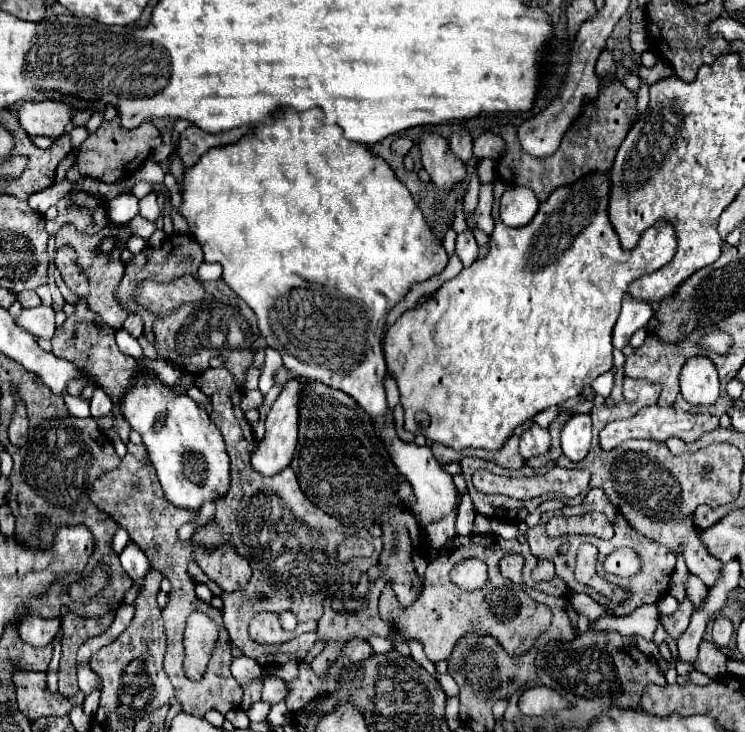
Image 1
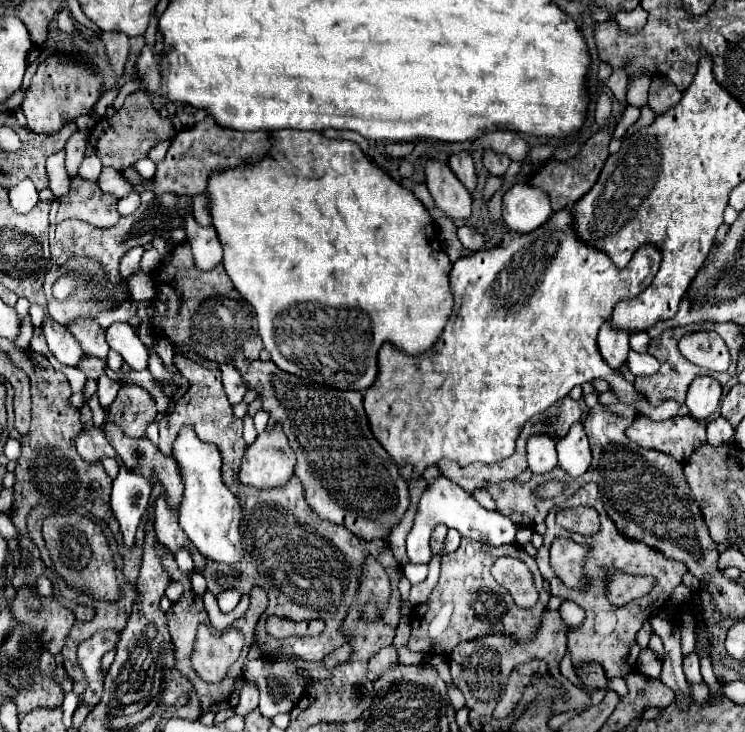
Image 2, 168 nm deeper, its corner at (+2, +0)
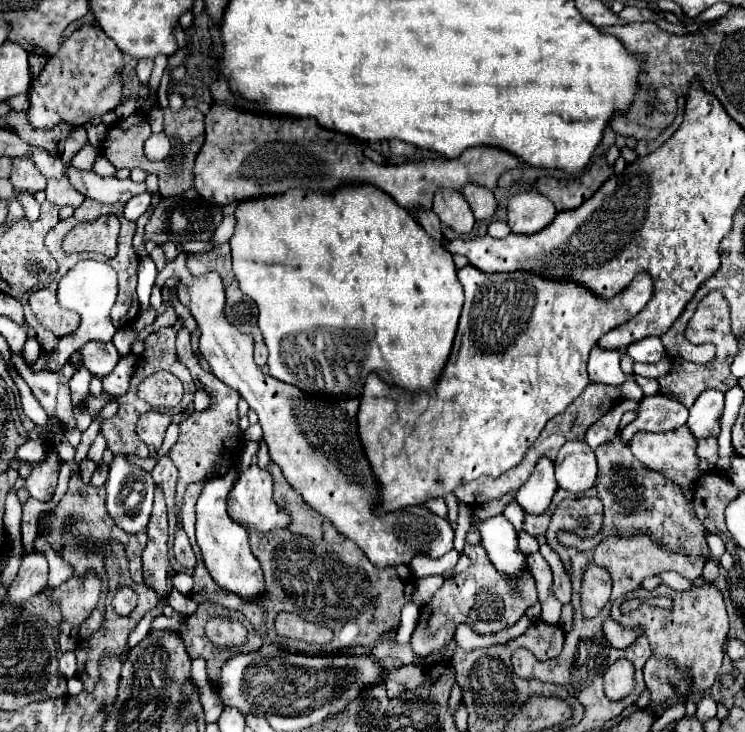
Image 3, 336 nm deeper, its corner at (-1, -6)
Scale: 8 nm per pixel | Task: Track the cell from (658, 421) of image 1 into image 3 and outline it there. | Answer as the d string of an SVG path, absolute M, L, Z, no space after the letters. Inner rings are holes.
M680 426L676 430L656 432L656 434L636 432L630 442L630 450L648 470L664 472L664 476L668 476L668 480L672 480L680 488L692 488L692 484L696 484L696 466L698 466L698 456L694 452L696 444L698 442L692 436L692 432L686 426Z

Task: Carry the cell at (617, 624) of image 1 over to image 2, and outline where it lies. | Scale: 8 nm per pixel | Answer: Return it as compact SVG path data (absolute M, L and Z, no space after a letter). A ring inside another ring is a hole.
M565 600L565 602L561 604L559 612L563 614L565 622L569 622L571 626L579 626L579 624L583 624L583 620L585 620L585 610L583 610L579 604L571 602L571 600Z

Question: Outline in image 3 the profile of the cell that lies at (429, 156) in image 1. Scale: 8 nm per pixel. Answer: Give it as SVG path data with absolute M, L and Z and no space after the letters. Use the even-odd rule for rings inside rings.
M452 190L448 194L436 194L432 210L438 214L440 222L446 224L448 228L452 228L454 232L458 232L458 234L472 232L474 216L472 216L468 202L464 200L464 196L460 192Z

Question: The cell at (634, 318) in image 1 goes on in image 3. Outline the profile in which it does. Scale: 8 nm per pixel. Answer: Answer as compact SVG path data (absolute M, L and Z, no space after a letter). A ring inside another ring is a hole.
M594 346L588 358L588 378L590 382L600 384L622 384L626 380L634 380L634 375L626 375L620 370L618 350L602 350Z

